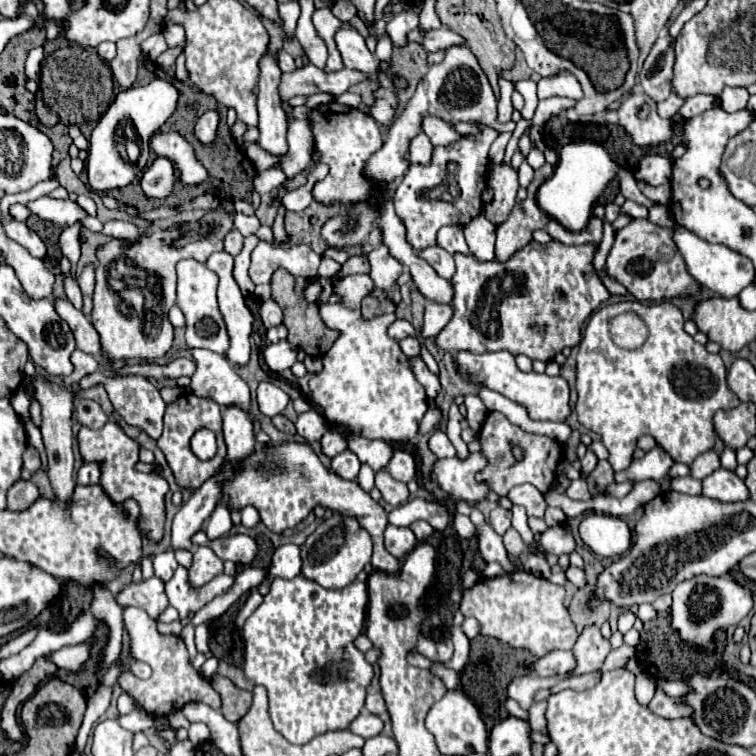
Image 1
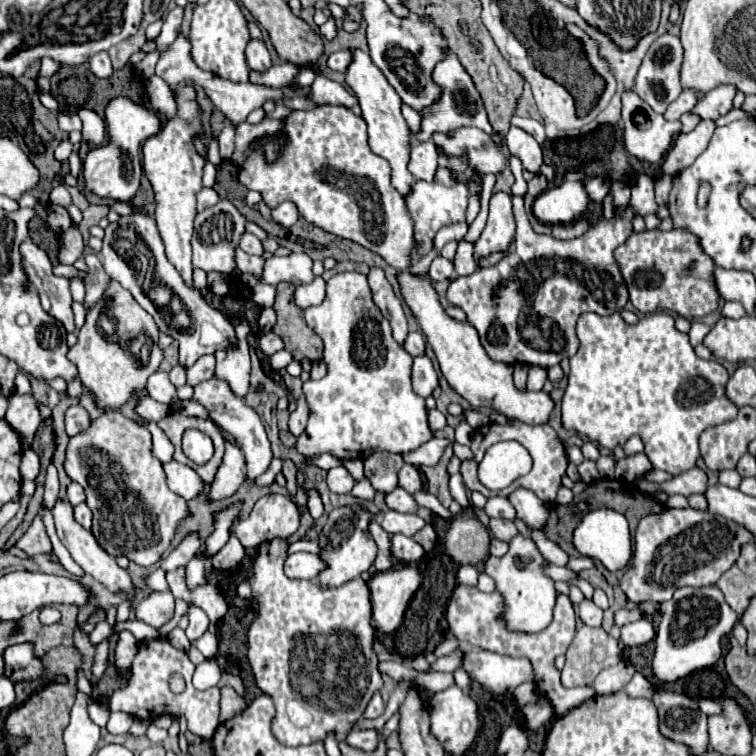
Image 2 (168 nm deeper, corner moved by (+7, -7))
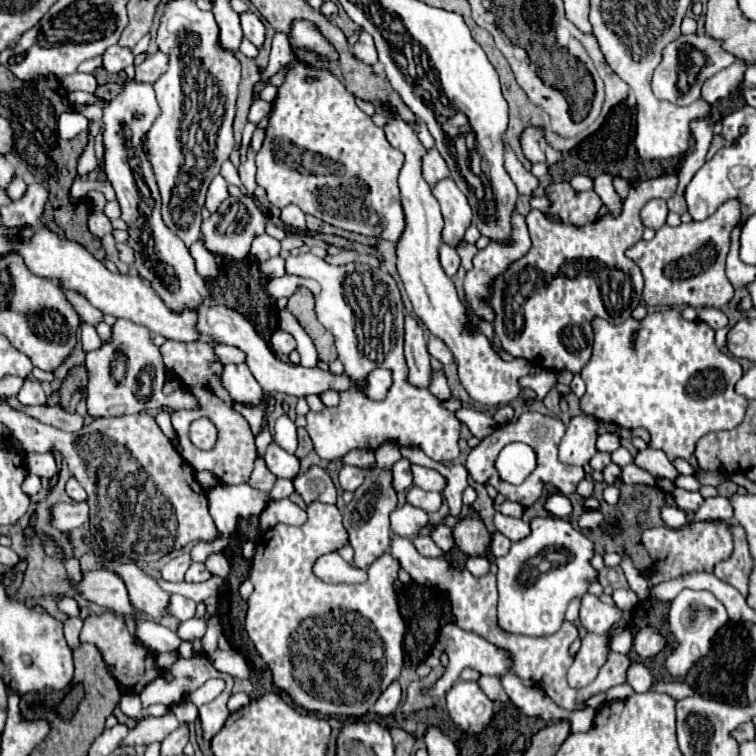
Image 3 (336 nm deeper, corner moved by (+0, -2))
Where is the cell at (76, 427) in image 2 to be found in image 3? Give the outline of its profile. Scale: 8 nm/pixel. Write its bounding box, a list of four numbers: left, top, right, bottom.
[7,398,83,432]

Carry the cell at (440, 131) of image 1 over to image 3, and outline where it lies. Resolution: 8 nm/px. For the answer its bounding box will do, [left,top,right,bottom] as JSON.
[503,142,539,196]

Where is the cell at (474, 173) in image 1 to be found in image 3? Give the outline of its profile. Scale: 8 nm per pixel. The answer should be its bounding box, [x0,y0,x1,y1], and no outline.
[433,178,471,246]

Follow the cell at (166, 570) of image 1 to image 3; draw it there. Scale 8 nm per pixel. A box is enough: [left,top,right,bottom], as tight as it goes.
[185,562,211,582]

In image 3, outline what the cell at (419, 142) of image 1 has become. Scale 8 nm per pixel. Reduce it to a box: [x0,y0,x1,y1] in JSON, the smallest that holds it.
[423,148,449,186]

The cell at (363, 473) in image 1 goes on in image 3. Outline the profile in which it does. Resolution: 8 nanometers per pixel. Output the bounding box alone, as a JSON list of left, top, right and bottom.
[343,450,375,470]

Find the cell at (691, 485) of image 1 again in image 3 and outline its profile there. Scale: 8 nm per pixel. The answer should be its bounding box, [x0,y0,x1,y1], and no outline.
[695,496,733,522]

